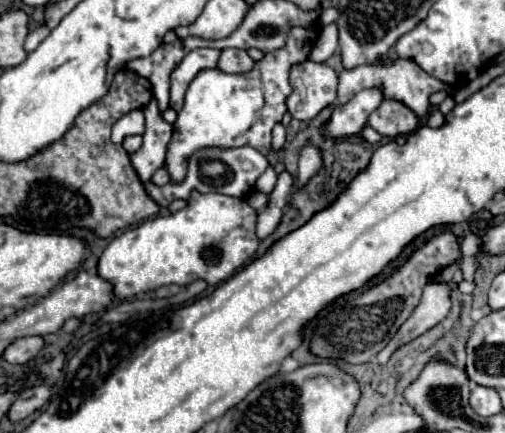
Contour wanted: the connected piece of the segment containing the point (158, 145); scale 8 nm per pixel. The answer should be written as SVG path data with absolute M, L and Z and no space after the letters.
M151 99L151 103L143 111L147 131L143 133L143 145L131 155L131 163L139 173L141 181L149 181L155 169L159 169L165 163L167 147L173 135L173 125L161 119L161 111L157 109L155 99Z

